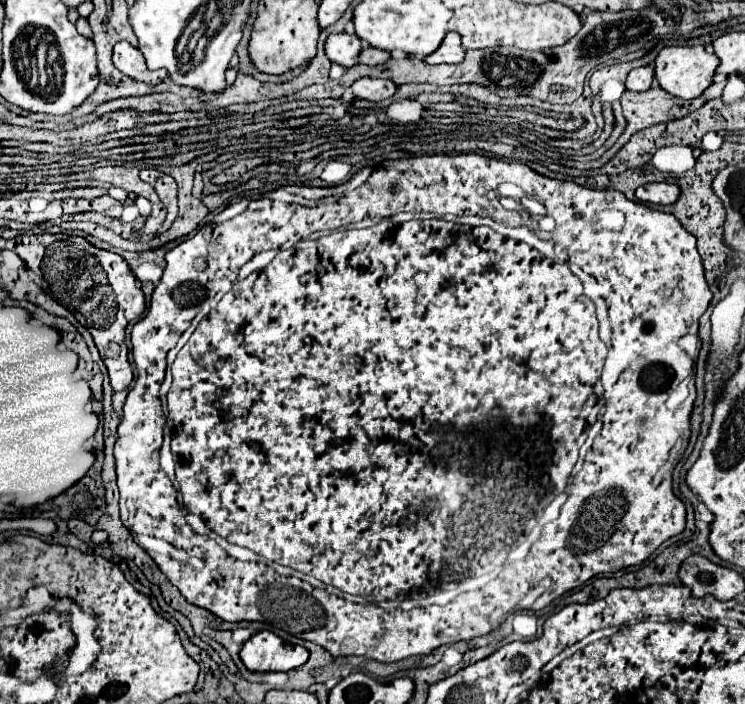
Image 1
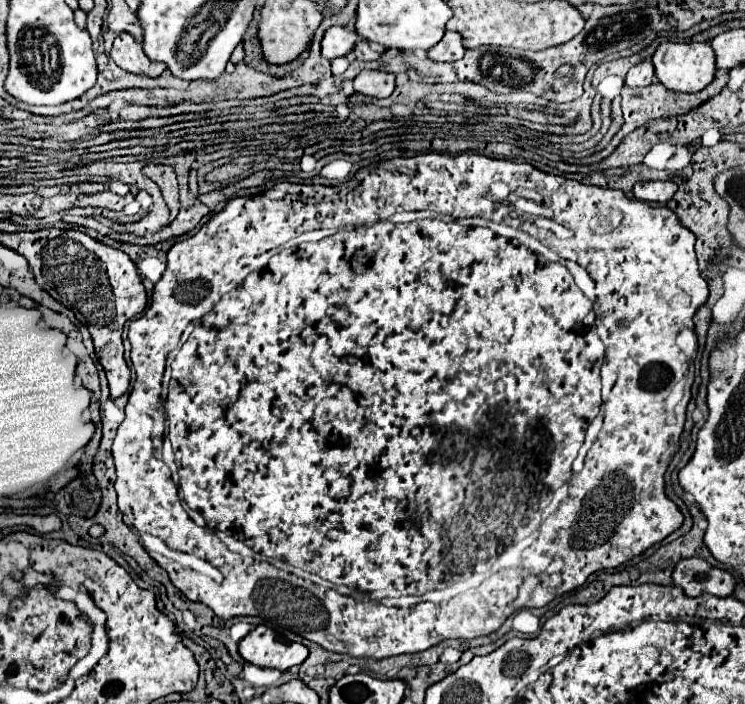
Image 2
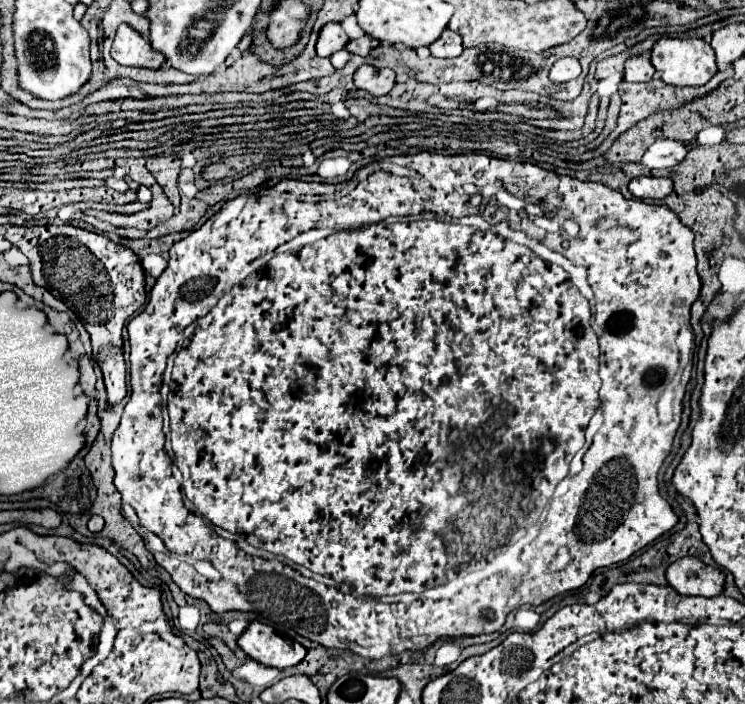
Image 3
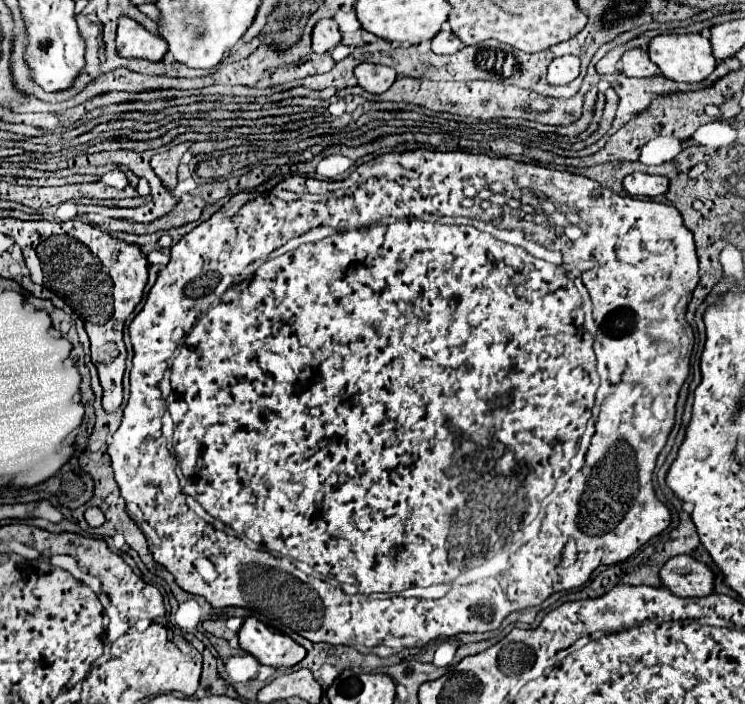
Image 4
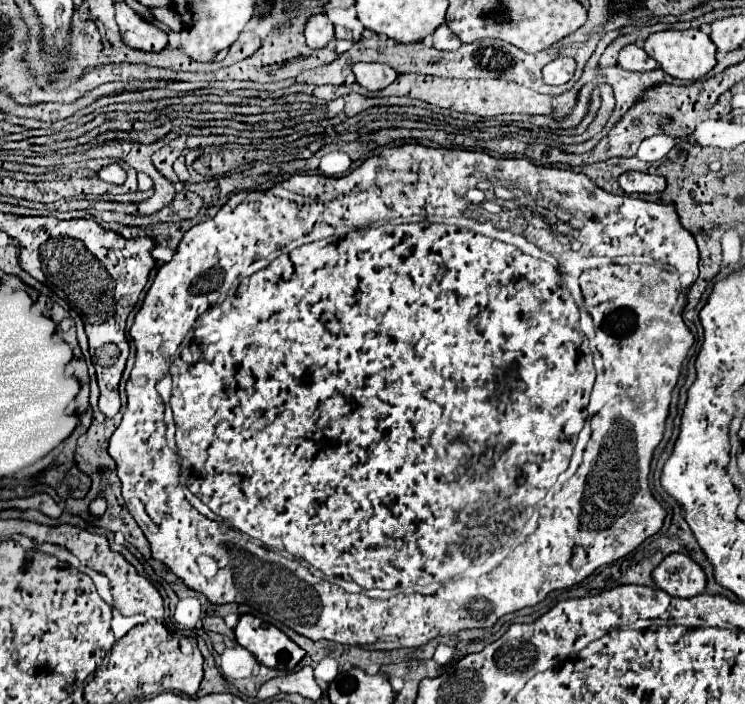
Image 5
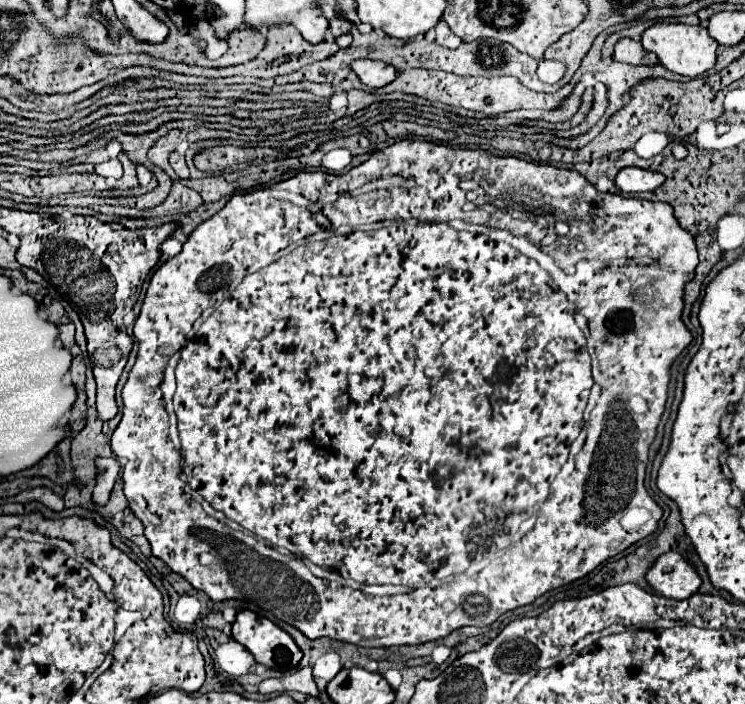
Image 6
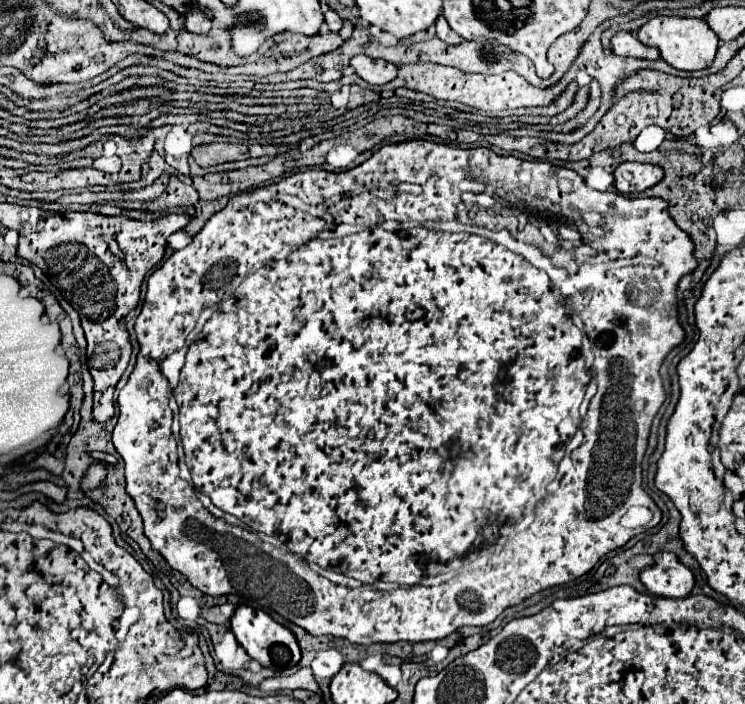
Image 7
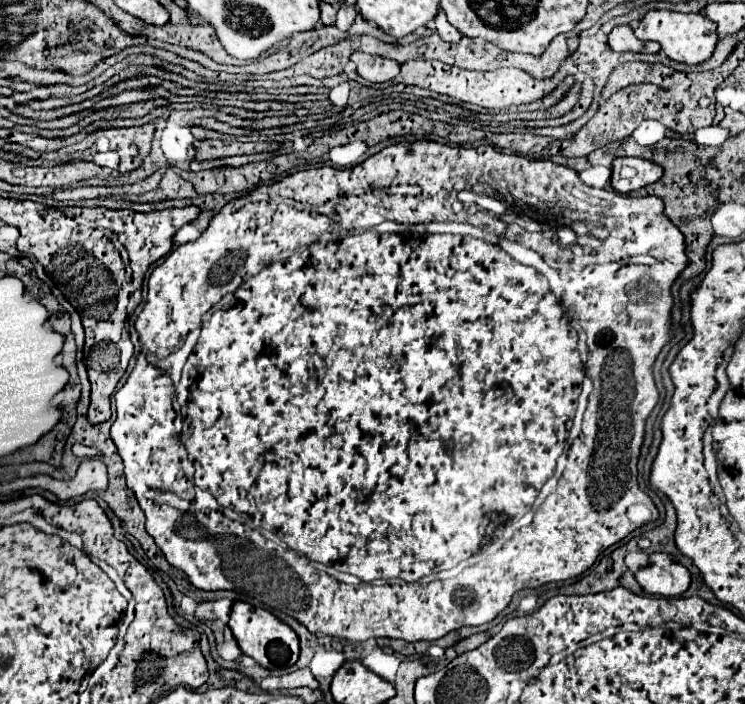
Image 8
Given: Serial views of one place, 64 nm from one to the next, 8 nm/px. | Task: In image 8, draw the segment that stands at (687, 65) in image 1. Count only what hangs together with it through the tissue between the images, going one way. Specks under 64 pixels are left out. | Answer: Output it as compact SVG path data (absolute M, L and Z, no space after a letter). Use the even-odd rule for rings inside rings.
M654 10L648 12L640 26L636 28L636 36L640 40L654 40L660 44L662 52L676 62L688 64L688 66L696 66L706 62L718 42L716 36L716 26L712 24L712 20L704 18L702 14L680 14L680 12L670 12L670 10Z

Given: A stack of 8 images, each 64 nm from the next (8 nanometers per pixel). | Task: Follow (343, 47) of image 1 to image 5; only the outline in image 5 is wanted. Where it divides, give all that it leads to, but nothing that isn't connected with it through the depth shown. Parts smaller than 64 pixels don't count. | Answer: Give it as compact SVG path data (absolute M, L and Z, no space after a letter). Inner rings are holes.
M312 16L306 24L306 42L310 48L320 50L334 40L334 24L326 16Z

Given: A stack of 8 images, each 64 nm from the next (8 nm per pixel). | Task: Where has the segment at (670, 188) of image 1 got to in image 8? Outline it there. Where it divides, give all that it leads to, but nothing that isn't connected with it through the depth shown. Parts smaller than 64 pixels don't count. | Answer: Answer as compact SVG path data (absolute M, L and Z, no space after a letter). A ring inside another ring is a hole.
M616 158L612 168L612 188L620 194L640 190L648 184L654 184L662 176L662 166L642 160L642 158Z

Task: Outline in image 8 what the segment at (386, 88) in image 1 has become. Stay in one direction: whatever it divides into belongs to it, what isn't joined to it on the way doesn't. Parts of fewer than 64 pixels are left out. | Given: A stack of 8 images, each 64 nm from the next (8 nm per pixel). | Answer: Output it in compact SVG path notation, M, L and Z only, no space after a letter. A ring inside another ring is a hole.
M354 52L350 56L350 60L356 64L356 72L372 82L372 84L382 84L382 82L388 82L392 80L398 70L400 70L400 64L396 64L394 60L388 60L388 58L382 58L382 56L372 56L372 54L364 54L364 52Z

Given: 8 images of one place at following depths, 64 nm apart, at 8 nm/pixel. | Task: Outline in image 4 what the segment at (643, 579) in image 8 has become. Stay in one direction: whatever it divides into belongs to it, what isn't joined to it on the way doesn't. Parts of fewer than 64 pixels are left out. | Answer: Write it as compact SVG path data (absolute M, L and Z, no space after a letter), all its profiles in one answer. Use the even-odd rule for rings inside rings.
M674 556L660 570L662 584L676 596L708 596L714 592L714 572L692 556Z

